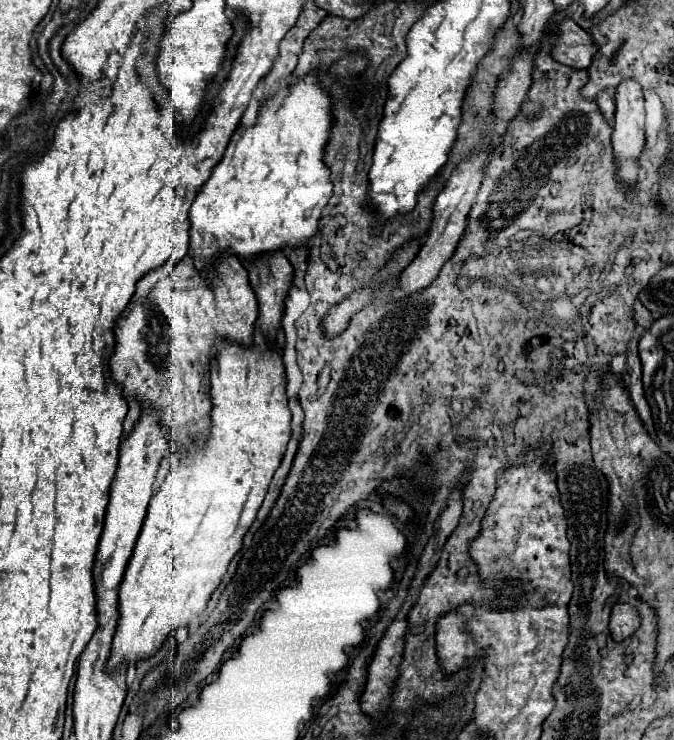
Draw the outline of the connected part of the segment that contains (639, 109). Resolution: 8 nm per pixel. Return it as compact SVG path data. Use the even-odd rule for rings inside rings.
M628 79L616 87L616 115L614 115L614 133L612 133L612 145L616 153L616 163L620 165L618 173L624 183L634 183L638 177L638 165L636 165L636 155L640 155L644 147L644 97L642 97L642 87L634 81Z

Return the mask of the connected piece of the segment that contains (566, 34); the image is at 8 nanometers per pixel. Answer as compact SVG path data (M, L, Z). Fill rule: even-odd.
M572 19L560 23L560 35L552 39L552 55L558 63L572 69L588 69L596 55L596 41Z

